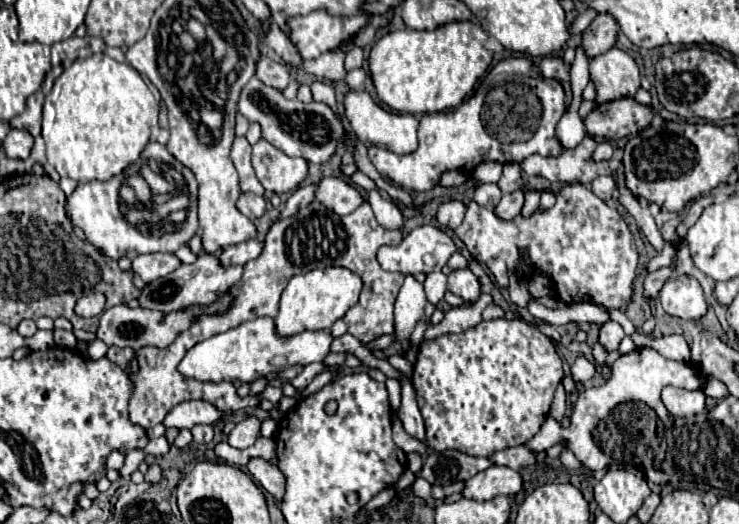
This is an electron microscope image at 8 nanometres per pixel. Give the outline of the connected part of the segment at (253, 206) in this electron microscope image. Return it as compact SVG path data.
M244 192L244 194L240 194L240 198L238 198L238 202L236 202L236 206L238 206L238 210L244 214L244 216L248 216L250 220L256 220L256 218L260 218L262 214L264 214L264 198L262 196L256 196L256 194L252 194L252 192Z

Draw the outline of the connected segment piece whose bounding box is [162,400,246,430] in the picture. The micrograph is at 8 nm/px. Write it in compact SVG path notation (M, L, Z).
M186 400L178 406L174 406L168 416L164 418L164 426L166 428L194 428L196 424L214 424L226 416L244 416L246 410L238 410L238 412L218 412L218 408L214 408L210 402L206 400Z

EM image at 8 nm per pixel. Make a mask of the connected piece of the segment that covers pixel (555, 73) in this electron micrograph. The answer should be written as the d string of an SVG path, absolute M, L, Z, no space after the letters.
M542 58L542 76L544 78L554 78L558 82L568 82L570 76L568 76L568 66L564 64L562 58Z

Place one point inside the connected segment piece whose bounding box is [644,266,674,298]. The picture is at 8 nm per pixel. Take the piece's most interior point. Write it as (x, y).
(654, 281)

